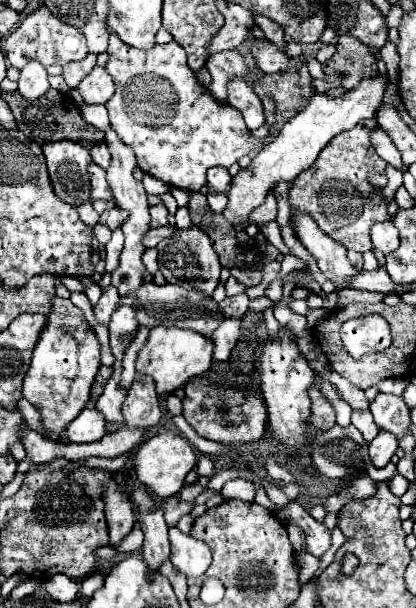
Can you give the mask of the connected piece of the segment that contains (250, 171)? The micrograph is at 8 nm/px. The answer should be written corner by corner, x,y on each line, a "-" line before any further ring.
377,77
377,79
365,79
361,81
355,89
347,91
343,97
327,97
327,95
313,95
309,105
297,113
293,119
289,119
283,129
279,131
279,135
275,137
273,143
265,145
251,161
251,165
247,169
241,169
235,179
233,185
227,193
229,203
223,211
223,215
227,217
229,223
235,221
247,221
249,213
263,205
267,193
279,183
279,181
293,181
301,171
305,171
307,167
311,167
317,159
317,155
321,153
321,149
341,131
349,131
353,129
359,121
375,117
375,111
379,109
381,101
383,101
383,93
387,89
387,83

